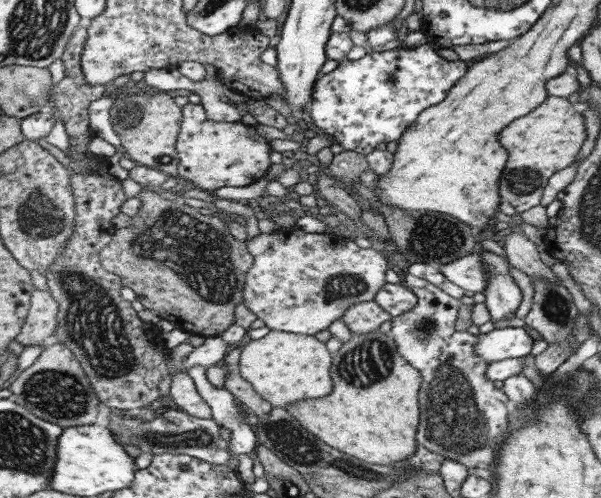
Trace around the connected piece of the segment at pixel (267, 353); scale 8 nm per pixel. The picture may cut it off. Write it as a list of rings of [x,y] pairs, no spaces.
[[[269,330],[261,339],[251,340],[241,349],[238,372],[257,395],[273,407],[284,409],[293,402],[324,398],[331,391],[332,354],[325,349],[315,336]]]

